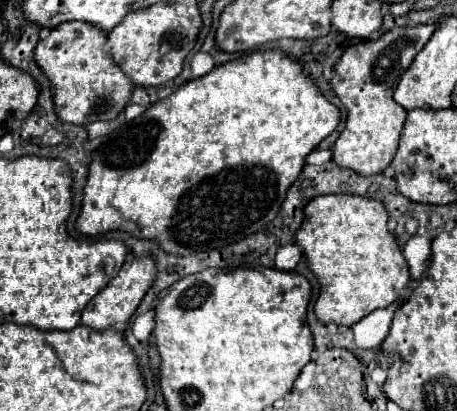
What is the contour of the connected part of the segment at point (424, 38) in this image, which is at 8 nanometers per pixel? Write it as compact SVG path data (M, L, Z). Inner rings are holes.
M418 24L414 28L392 28L378 40L366 40L350 46L338 58L338 62L334 64L336 76L330 80L330 88L348 112L346 128L332 146L332 160L338 166L350 168L360 176L370 176L382 172L390 164L398 148L400 130L406 120L406 110L394 102L392 94L404 70L412 64L414 56L424 48L434 32L436 26L432 24Z

